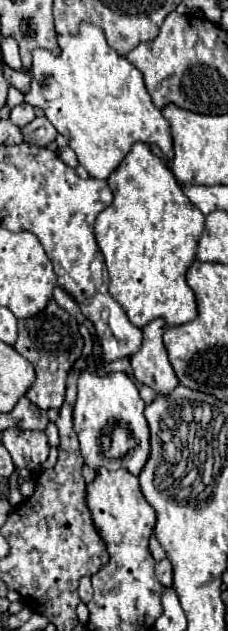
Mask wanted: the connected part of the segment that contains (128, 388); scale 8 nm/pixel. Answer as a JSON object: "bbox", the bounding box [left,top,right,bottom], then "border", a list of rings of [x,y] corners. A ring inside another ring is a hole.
{"bbox":[74,369,150,477],"border":[[[86,369],[82,371],[82,375],[78,379],[78,399],[74,405],[74,429],[78,433],[84,461],[90,469],[98,471],[100,467],[108,467],[108,469],[124,467],[132,475],[136,475],[136,477],[140,475],[140,471],[144,469],[144,465],[150,457],[150,429],[148,429],[148,423],[144,417],[144,407],[146,405],[138,395],[138,387],[126,373],[110,373],[110,375],[98,377],[96,373],[90,373]],[[110,425],[122,425],[130,431],[132,447],[120,459],[108,459],[100,449],[102,431]]]}

